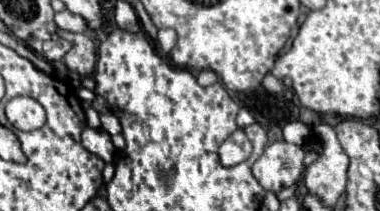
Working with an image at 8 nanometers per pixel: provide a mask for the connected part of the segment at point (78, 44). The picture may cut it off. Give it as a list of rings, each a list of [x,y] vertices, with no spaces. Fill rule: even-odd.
[[[59,29],[57,35],[71,43],[71,51],[63,57],[63,63],[67,65],[67,69],[75,71],[81,77],[91,75],[95,71],[95,63],[97,63],[93,41],[85,33],[71,33],[71,31],[63,31],[63,29]]]

